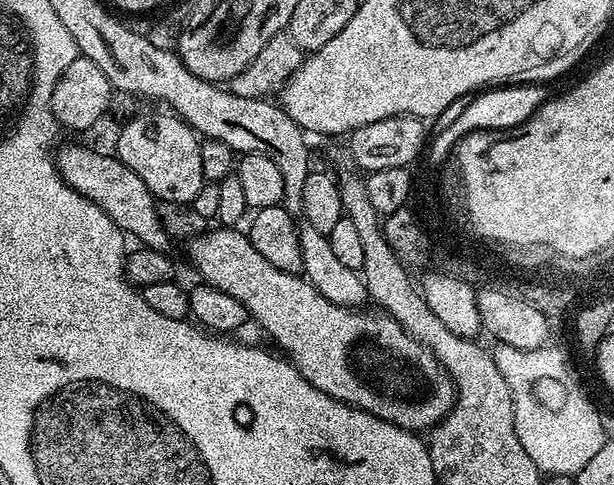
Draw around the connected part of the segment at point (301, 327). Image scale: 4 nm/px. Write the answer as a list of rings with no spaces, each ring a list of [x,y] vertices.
[[[236,227],[209,228],[189,240],[186,247],[193,267],[200,272],[199,280],[238,299],[247,309],[249,318],[253,322],[256,320],[285,349],[287,360],[310,384],[318,387],[318,391],[346,403],[351,409],[361,409],[386,423],[413,431],[431,430],[454,407],[456,385],[452,377],[438,358],[421,341],[409,335],[389,313],[369,307],[347,309],[330,303],[330,299],[318,295],[316,288],[303,276],[278,271],[278,267],[266,263],[266,259],[258,255],[254,243],[250,243],[247,232]]]

